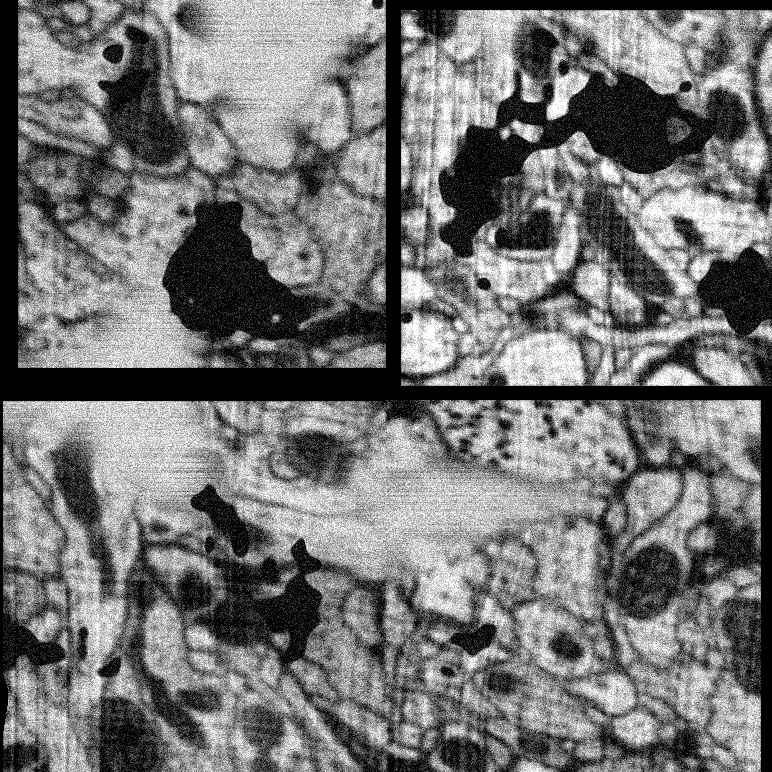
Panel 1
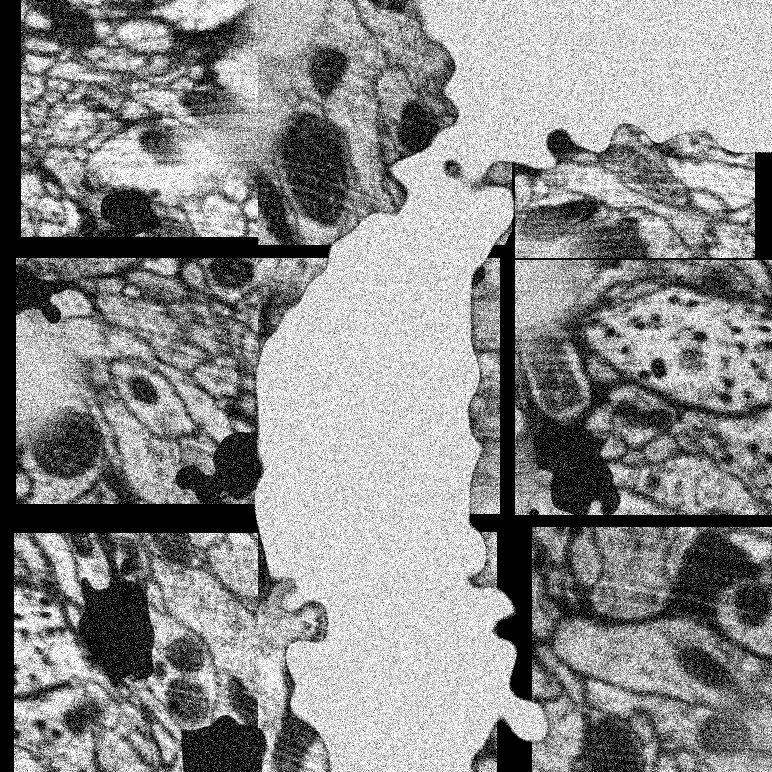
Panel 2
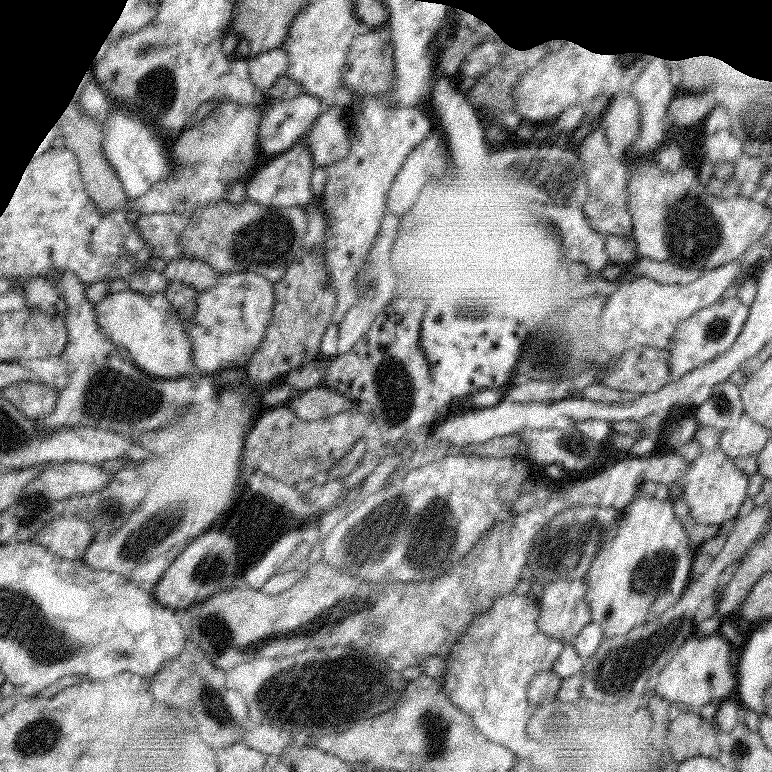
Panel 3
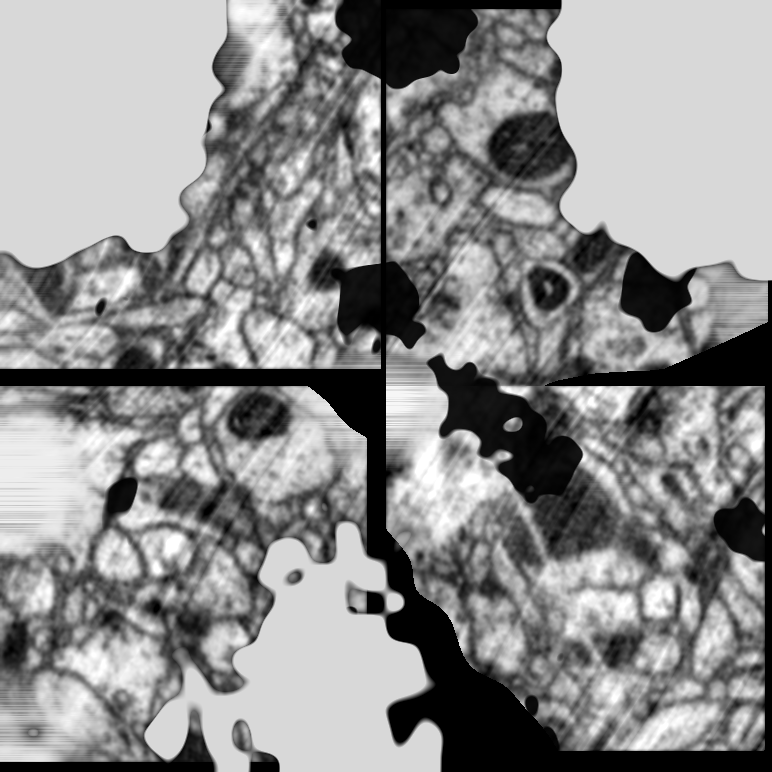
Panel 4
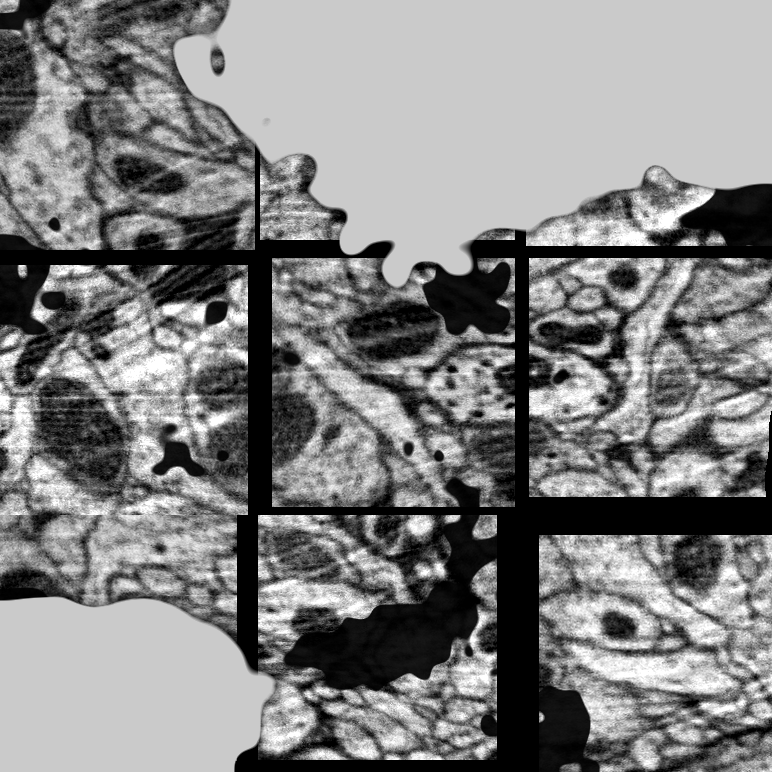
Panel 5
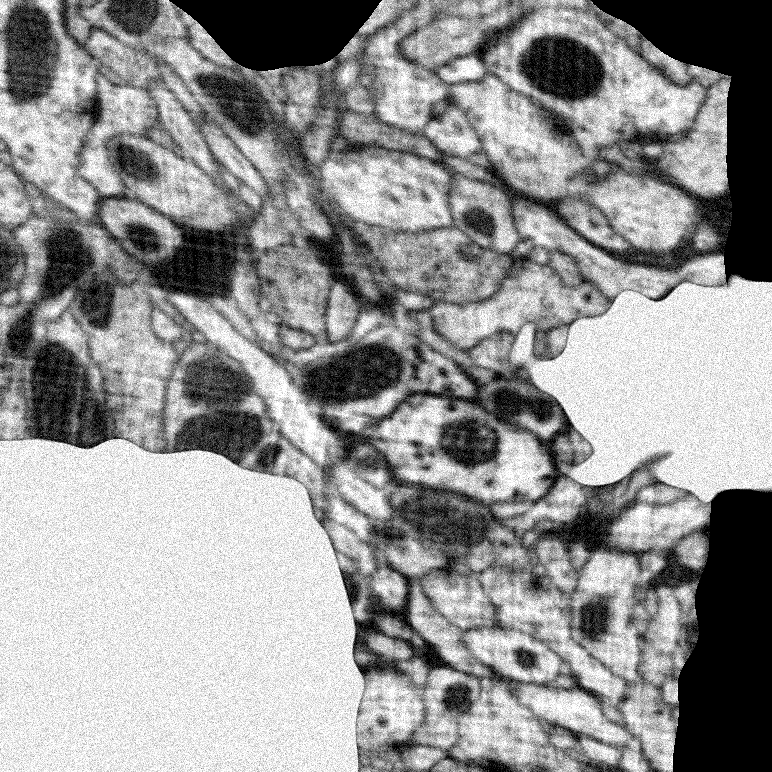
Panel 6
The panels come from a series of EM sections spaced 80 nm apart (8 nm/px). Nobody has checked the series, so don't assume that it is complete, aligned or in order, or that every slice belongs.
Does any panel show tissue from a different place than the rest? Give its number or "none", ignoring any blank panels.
4

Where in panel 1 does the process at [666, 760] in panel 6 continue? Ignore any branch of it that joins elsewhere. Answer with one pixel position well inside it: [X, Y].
[687, 686]

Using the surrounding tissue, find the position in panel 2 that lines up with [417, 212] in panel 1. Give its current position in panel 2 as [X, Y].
[687, 230]

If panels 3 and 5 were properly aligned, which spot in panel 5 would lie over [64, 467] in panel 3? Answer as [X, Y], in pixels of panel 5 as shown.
[162, 76]

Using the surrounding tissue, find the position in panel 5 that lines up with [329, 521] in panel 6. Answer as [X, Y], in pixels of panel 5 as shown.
[405, 476]

